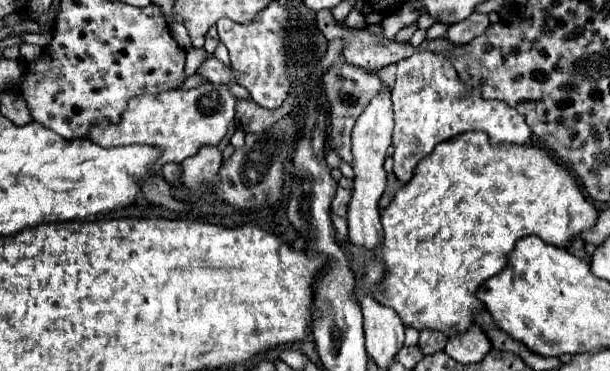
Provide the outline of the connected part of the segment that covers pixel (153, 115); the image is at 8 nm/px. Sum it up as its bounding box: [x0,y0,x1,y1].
[89,82,237,172]

